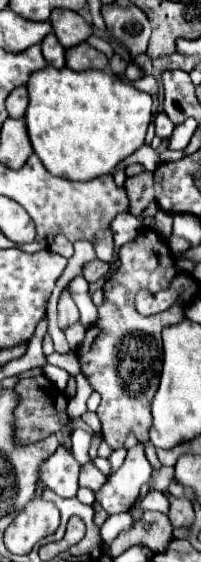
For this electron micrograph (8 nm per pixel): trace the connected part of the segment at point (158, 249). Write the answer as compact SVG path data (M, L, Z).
M145 229L133 241L125 243L119 249L115 275L103 285L105 299L97 307L99 317L87 329L87 337L77 349L81 373L85 375L93 391L101 395L101 405L97 409L97 415L101 419L101 435L113 449L123 447L131 431L139 441L149 441L151 399L159 385L163 359L161 331L169 325L181 323L185 319L185 311L181 305L173 305L171 309L155 317L145 317L135 311L133 301L139 289L167 289L175 273L175 259L167 247L167 241L163 241L163 237L153 229Z

